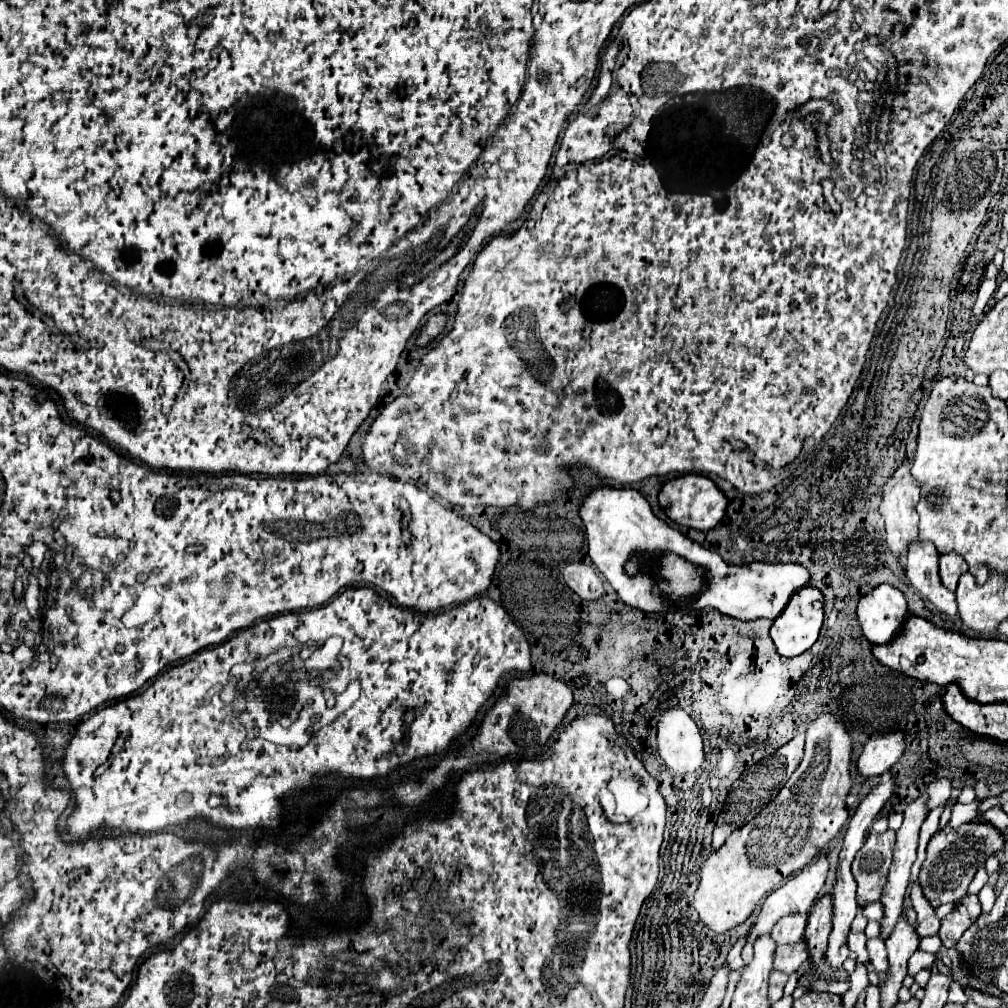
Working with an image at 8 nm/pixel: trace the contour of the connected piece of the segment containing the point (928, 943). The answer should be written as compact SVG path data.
M932 935L932 937L922 937L920 939L920 949L922 951L932 951L932 953L938 953L938 949L942 947L942 941L938 935Z

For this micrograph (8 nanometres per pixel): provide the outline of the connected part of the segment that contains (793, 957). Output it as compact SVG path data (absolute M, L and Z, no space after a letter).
M802 939L798 945L790 947L778 947L776 949L776 957L774 957L774 969L782 971L786 975L792 975L800 969L800 965L808 959L808 949L806 949L806 941Z

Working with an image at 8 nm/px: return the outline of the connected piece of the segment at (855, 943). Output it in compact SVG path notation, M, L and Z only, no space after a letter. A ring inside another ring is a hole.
M850 933L848 935L848 947L852 953L858 955L858 965L868 965L870 957L868 957L868 949L866 949L866 935L864 933Z

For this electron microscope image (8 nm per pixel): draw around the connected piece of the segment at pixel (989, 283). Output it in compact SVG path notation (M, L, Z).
M990 275L990 277L986 277L986 279L982 281L982 285L980 285L980 289L978 289L978 299L976 299L974 309L972 309L972 325L978 323L978 315L984 311L988 299L992 299L994 291L996 291L996 277Z

